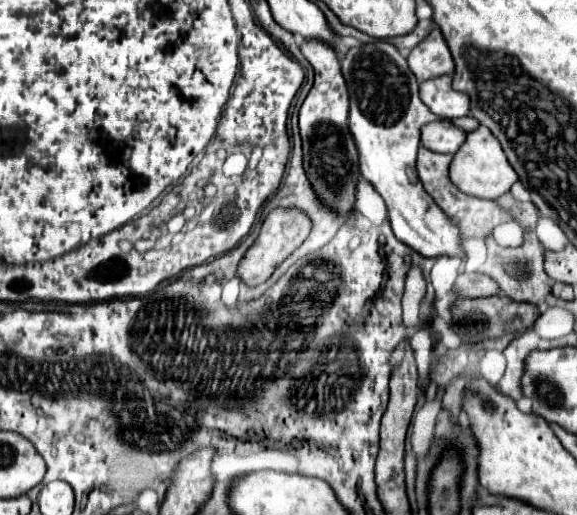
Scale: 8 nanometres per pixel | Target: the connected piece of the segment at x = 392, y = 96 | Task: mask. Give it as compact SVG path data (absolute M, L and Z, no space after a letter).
M373 41L347 53L343 77L351 97L349 127L357 141L361 175L383 197L395 237L423 257L457 255L465 259L459 225L433 203L415 171L421 127L437 117L421 103L417 79L409 71L407 61L393 45Z

